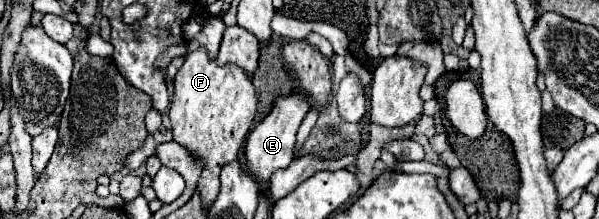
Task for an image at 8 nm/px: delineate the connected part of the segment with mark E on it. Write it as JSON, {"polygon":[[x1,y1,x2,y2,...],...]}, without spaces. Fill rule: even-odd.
{"polygon":[[291,94,285,98,277,98,273,104,273,110,269,116,249,134,247,144,245,144,245,168,261,186,269,186,269,178,273,176,275,170,287,168,293,160,293,146,295,146,295,136,297,130,309,112,309,102,301,94]]}

